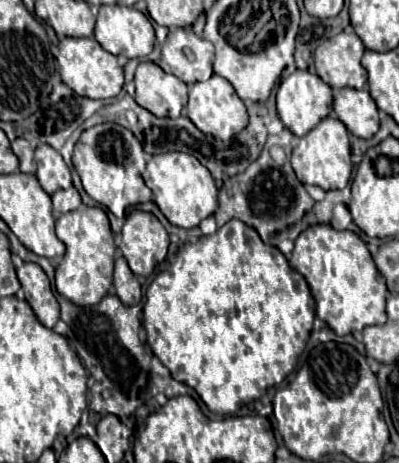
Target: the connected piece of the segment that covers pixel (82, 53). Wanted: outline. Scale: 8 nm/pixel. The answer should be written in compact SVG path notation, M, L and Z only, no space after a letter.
M63 38L59 42L59 74L63 82L77 94L87 98L115 98L123 88L123 68L117 56L101 48L95 38Z

